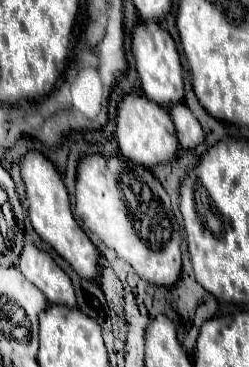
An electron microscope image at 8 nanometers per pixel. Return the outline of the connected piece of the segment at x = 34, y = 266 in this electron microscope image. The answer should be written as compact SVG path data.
M25 243L17 267L47 297L49 303L77 307L71 279L47 253L39 251L31 243Z

